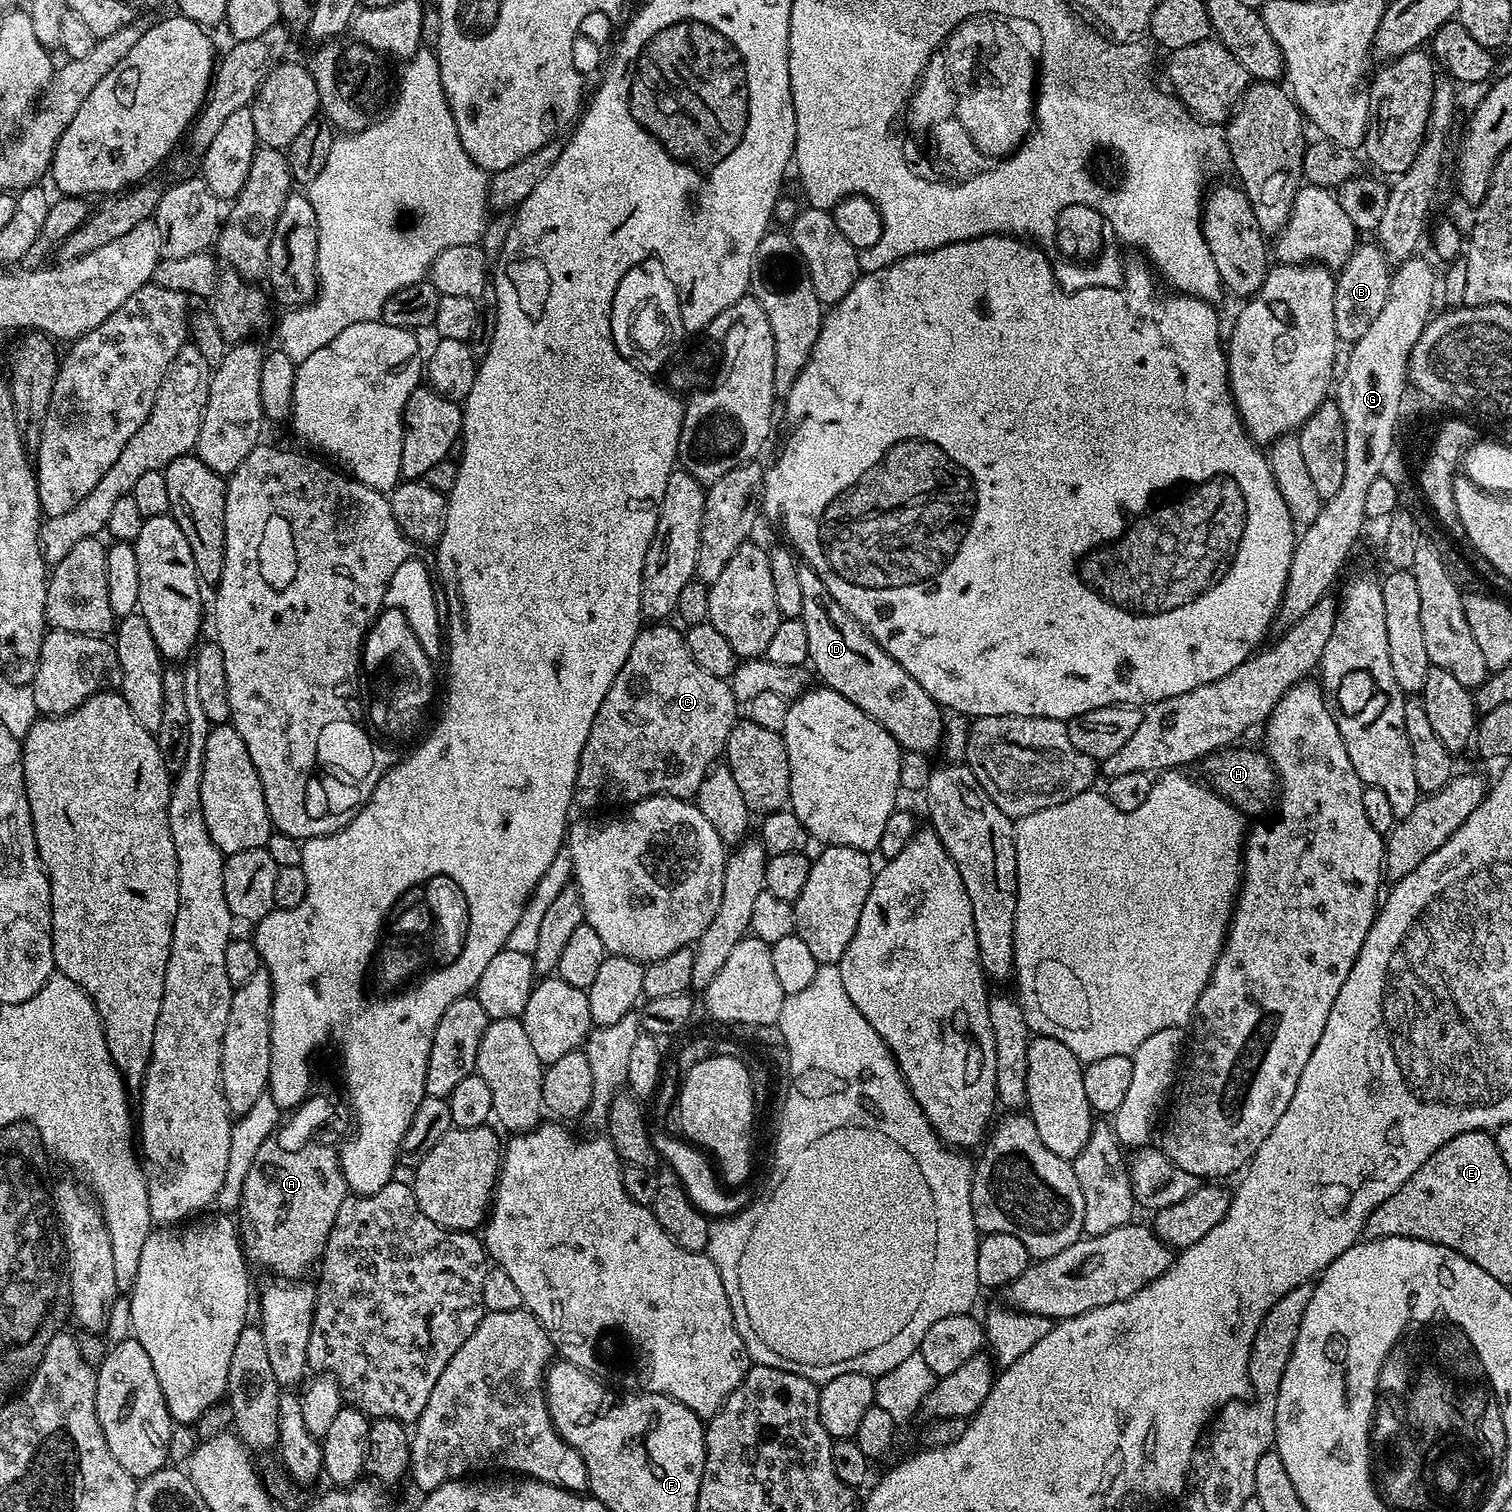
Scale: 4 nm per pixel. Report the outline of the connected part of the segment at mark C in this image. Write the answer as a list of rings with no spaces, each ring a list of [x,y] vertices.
[[[652,622],[647,626],[641,627],[640,632],[634,638],[634,646],[630,646],[630,655],[626,657],[626,662],[622,662],[622,670],[618,670],[618,678],[614,678],[614,686],[610,686],[610,690],[606,690],[606,698],[602,698],[602,706],[598,706],[598,714],[594,714],[594,722],[590,726],[590,734],[586,738],[584,743],[584,749],[580,755],[580,765],[578,766],[578,774],[576,775],[576,790],[574,793],[574,800],[577,805],[580,804],[584,808],[596,808],[599,804],[624,804],[623,806],[631,806],[638,803],[640,800],[645,800],[648,796],[655,796],[657,794],[667,794],[669,796],[676,796],[679,800],[687,800],[689,798],[695,797],[698,786],[702,786],[702,778],[706,778],[706,774],[710,771],[713,764],[717,763],[725,755],[726,749],[728,747],[728,739],[730,738],[730,730],[736,725],[738,719],[738,713],[736,713],[736,708],[738,708],[738,702],[734,698],[732,693],[732,685],[723,676],[715,676],[710,674],[706,670],[702,670],[702,666],[698,666],[698,662],[694,662],[694,654],[690,654],[688,649],[688,641],[686,639],[685,633],[681,631],[679,627],[671,628],[671,623],[668,622]]]

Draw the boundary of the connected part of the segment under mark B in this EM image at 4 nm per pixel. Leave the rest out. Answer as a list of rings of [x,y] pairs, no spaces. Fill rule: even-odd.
[[[1361,243],[1353,250],[1343,268],[1339,269],[1334,290],[1334,326],[1341,341],[1355,342],[1366,334],[1374,318],[1378,318],[1378,313],[1382,311],[1386,294],[1390,294],[1392,274],[1393,269],[1384,257],[1384,251],[1375,243]]]

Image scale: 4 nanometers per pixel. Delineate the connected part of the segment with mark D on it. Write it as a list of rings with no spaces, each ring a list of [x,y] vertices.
[[[801,566],[798,579],[802,590],[799,619],[804,621],[806,643],[810,646],[808,664],[815,675],[816,672],[820,675],[819,683],[842,694],[842,698],[850,698],[858,710],[881,724],[899,742],[901,749],[934,751],[944,736],[945,713],[940,705],[932,701],[930,694],[926,694],[926,690],[922,690],[922,686],[918,686],[918,682],[914,682],[914,678],[910,678],[882,646],[878,646],[878,642],[874,642],[862,622],[834,602],[834,594],[826,590],[826,582],[818,578],[813,568]]]

